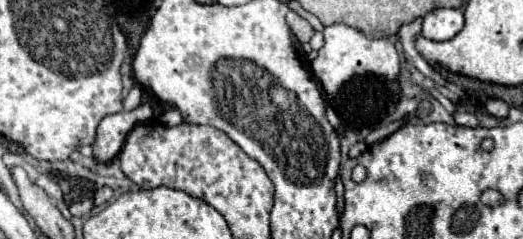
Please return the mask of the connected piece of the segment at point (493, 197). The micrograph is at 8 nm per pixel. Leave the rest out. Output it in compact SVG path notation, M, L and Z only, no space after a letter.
M486 190L481 195L481 201L488 206L495 207L504 202L502 194L496 190Z

